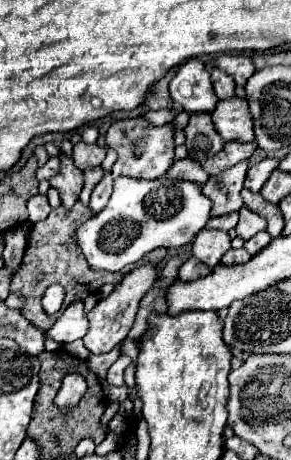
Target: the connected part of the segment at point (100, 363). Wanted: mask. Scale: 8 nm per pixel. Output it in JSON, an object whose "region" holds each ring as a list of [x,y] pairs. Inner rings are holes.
{"region":[[[119,346],[117,348],[113,348],[111,352],[107,352],[107,354],[91,354],[89,358],[87,358],[87,366],[89,366],[89,370],[93,372],[93,374],[97,374],[101,380],[105,380],[105,374],[107,374],[107,370],[111,368],[111,364],[117,360],[121,356],[121,352],[119,352]]]}

